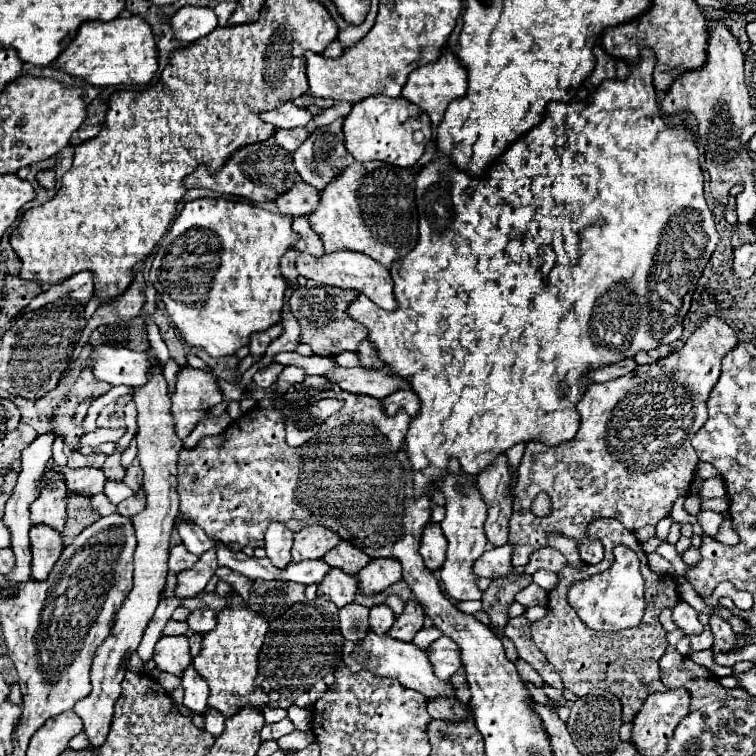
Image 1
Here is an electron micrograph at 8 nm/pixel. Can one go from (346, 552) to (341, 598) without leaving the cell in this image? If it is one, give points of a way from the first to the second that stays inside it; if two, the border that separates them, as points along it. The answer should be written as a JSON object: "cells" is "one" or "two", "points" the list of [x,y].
{"cells":"two","points":[[331,568],[337,567],[346,570],[348,573],[357,574]]}

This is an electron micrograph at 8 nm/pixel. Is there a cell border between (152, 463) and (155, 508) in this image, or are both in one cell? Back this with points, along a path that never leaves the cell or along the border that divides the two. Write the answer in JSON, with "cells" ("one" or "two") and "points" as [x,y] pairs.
{"cells":"one","points":[[156,484]]}

